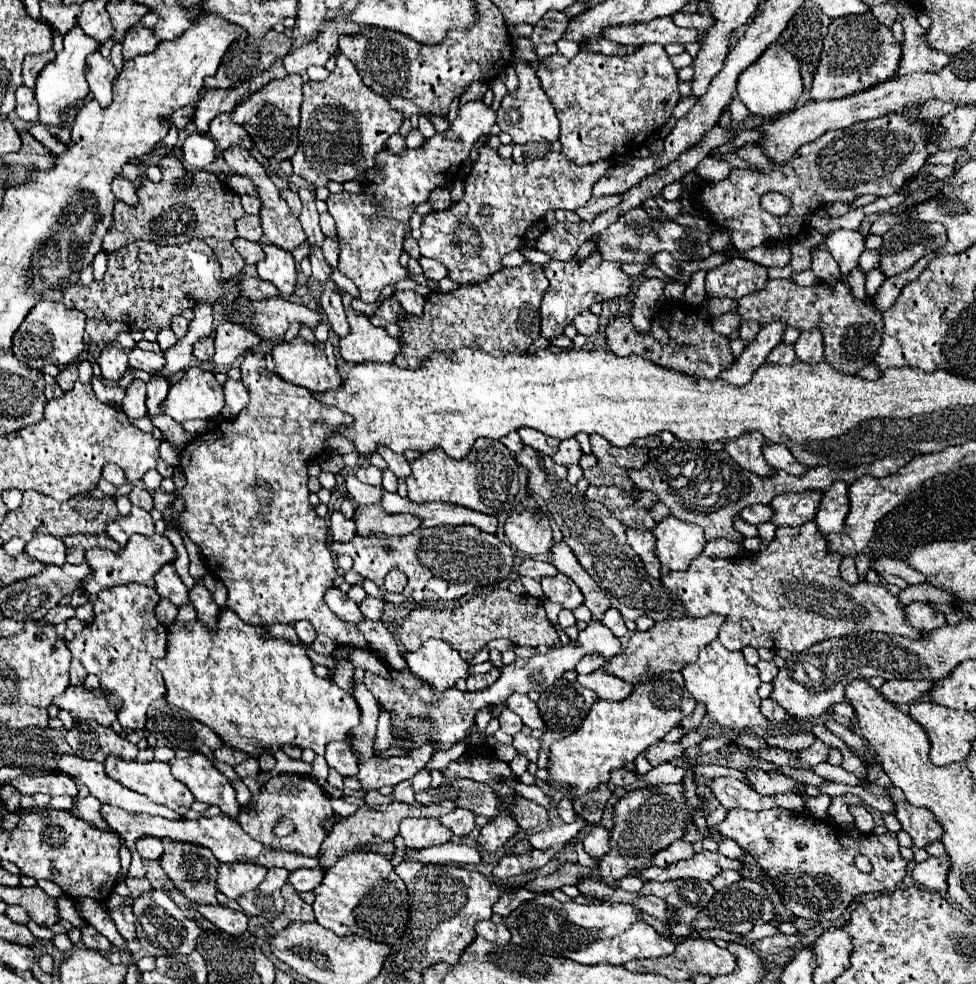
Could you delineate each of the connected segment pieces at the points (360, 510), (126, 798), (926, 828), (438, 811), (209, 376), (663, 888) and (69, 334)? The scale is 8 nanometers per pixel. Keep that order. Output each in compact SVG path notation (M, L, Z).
M347 494L346 496L355 509L356 536L362 536L362 538L368 538L372 534L374 536L376 534L404 536L420 526L420 522L416 522L416 518L412 518L410 514L386 514L380 504L362 506L362 504L357 504L351 495Z
M64 754L64 756L58 756L58 768L64 770L66 774L74 776L82 784L86 784L90 794L94 798L98 798L102 804L112 804L112 806L118 806L122 810L136 812L136 814L140 814L140 812L156 814L156 816L162 816L168 820L180 818L168 806L154 804L148 796L132 792L126 786L120 786L120 782L114 782L112 778L108 778L108 774L104 772L104 766L94 760L84 760L76 754Z
M890 786L888 794L896 806L894 816L900 820L902 828L910 834L916 848L926 848L928 844L938 842L942 838L944 830L940 830L940 822L928 808L916 808L908 804L904 792L896 786Z
M390 802L390 804L384 804L384 806L378 806L378 808L370 808L370 806L362 806L358 808L352 816L348 818L342 818L340 822L334 824L332 832L328 834L328 838L324 840L322 844L322 854L320 854L320 870L328 870L330 866L336 864L336 860L344 854L350 854L350 852L360 852L368 846L374 846L374 844L380 844L380 842L392 842L394 836L398 834L398 826L404 818L410 818L410 816L416 816L416 818L440 818L448 812L456 810L456 804L454 802L440 802L440 804L430 804L430 806L422 806L422 804L402 804L402 802Z
M190 366L184 376L170 386L160 408L176 422L186 422L192 418L208 420L222 412L224 392L212 372L200 366Z
M702 880L646 882L644 888L640 890L640 894L660 896L666 902L670 902L672 906L676 906L676 910L680 910L684 920L678 926L670 926L670 930L674 936L686 940L686 938L690 938L690 932L692 932L692 930L688 930L688 922L692 918L696 918L696 914L700 910L704 910L704 906L712 900L714 886L710 882L702 882Z
M40 300L20 324L20 330L14 334L12 352L20 362L26 362L32 368L42 368L44 364L66 366L74 362L84 352L84 324L86 316L80 310L70 310L62 302Z

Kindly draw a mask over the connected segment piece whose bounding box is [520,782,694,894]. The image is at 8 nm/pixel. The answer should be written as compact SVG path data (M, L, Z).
M684 782L678 784L658 784L658 786L646 786L646 788L636 788L626 792L626 796L622 796L618 800L618 804L614 806L614 826L610 830L610 838L608 838L608 846L610 850L596 860L596 868L586 868L580 866L578 862L564 862L556 868L554 874L550 876L534 876L526 882L520 884L520 888L526 888L530 892L536 894L544 894L556 888L562 888L566 884L576 886L580 882L580 878L584 876L592 876L594 880L618 888L618 882L632 874L634 870L640 872L644 868L652 866L652 858L656 852L668 848L672 842L684 838L684 830L686 824L692 822L692 810L686 804L686 786Z

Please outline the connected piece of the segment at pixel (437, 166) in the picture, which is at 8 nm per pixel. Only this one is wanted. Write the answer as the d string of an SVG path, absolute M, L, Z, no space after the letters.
M482 100L466 102L460 108L458 118L450 124L448 132L428 138L420 150L406 150L402 156L382 150L376 156L376 168L380 172L376 180L360 194L330 194L326 204L330 216L336 220L338 230L338 270L358 286L364 302L376 302L378 292L384 286L410 278L408 270L400 266L398 258L402 254L402 240L406 232L410 232L408 220L414 214L414 208L426 202L434 188L444 188L452 182L460 164L468 158L474 142L482 134L488 134L494 122L496 114L482 104Z

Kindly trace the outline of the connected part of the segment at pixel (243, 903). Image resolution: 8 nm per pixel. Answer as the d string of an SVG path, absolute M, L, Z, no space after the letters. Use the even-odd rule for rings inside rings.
M276 866L268 868L268 874L262 880L262 884L256 890L238 898L240 908L250 916L260 916L272 922L284 908L284 898L280 894L280 888L288 880L288 874L290 874L288 870Z

